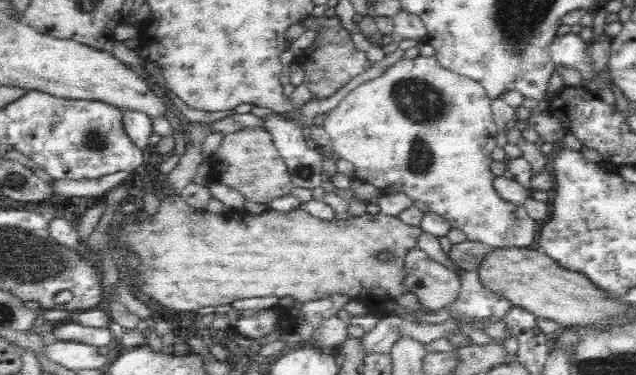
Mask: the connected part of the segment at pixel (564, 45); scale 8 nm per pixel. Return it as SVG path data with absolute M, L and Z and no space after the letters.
M567 33L554 37L549 46L549 55L557 65L573 66L583 74L583 80L592 78L591 49L588 49L580 35Z

